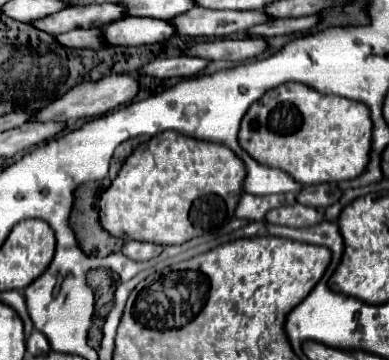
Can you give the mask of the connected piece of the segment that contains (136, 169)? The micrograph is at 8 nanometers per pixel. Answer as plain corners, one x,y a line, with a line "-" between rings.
166,131
138,145
124,161
116,179
100,197
100,223
110,235
126,241
136,239
150,241
156,245
180,245
198,235
216,231
218,227
234,219
234,209
242,195
244,177
244,163
236,159
236,155
228,147
186,137
176,131

